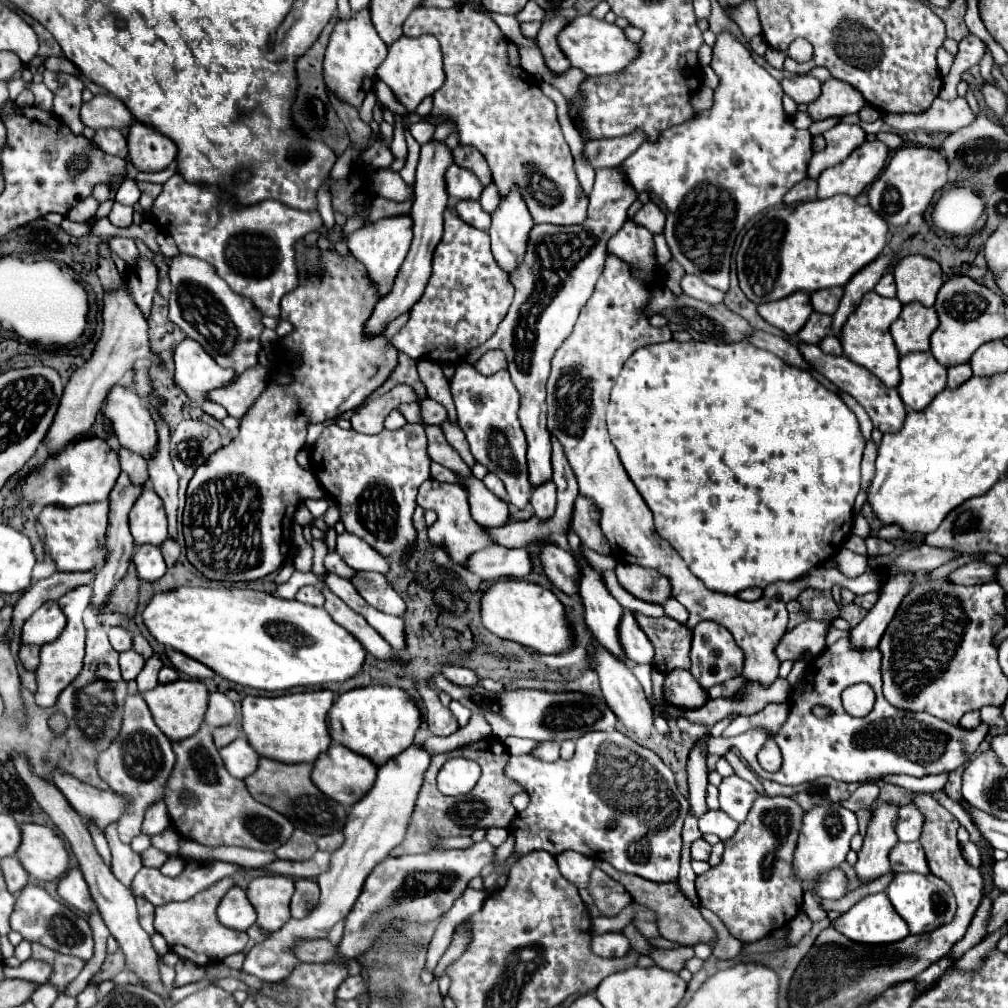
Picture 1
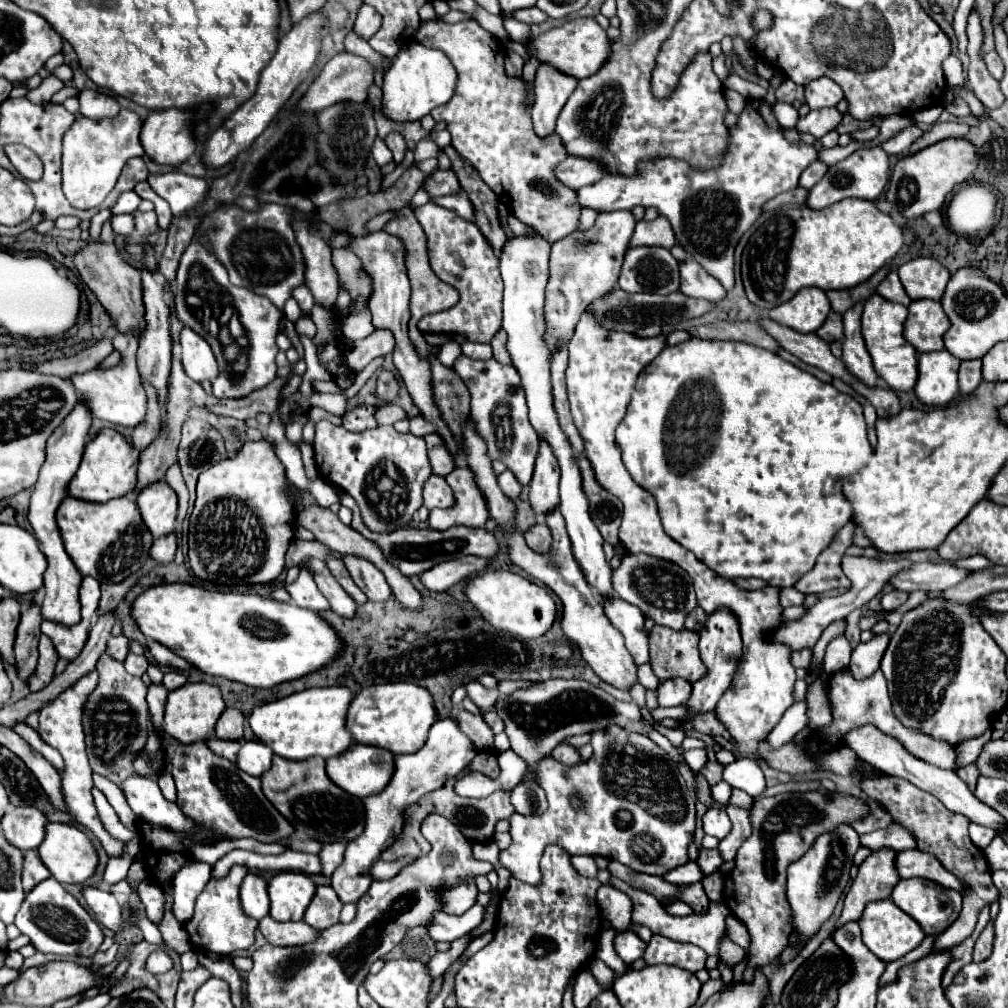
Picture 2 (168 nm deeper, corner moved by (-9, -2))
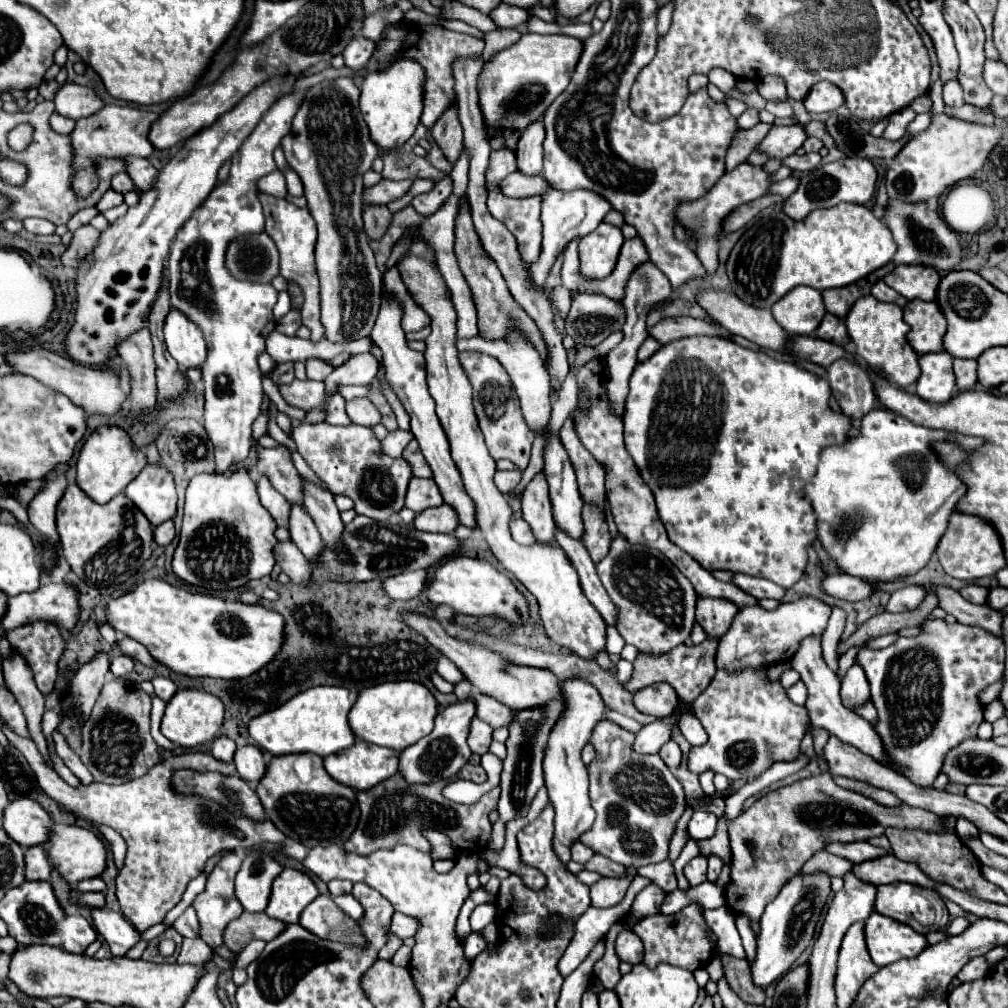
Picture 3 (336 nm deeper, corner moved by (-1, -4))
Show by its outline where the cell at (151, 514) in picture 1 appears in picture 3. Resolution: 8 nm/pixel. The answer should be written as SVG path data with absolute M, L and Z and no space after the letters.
M146 464L144 470L128 484L124 492L134 506L156 528L176 516L176 488L174 478L162 466Z

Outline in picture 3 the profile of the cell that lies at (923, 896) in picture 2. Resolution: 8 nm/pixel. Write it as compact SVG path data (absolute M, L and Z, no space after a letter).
M894 882L894 884L878 886L874 910L884 916L890 916L902 924L912 926L918 934L944 930L948 926L948 918L950 918L944 900L934 890L928 890L928 888L922 888L916 884L908 884L908 882Z

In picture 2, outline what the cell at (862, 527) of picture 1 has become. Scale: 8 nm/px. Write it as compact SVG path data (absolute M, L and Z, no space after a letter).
M972 556L972 558L964 558L960 562L954 562L956 566L962 566L966 570L980 570L980 568L990 568L994 566L992 562L988 562L984 556Z

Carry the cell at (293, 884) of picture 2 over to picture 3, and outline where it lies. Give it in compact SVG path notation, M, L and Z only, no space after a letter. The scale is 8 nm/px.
M286 868L272 884L270 902L266 914L286 924L298 922L300 912L318 896L318 888L308 874Z

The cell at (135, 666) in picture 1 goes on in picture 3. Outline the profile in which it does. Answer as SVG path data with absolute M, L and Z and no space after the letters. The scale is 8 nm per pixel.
M116 654L112 656L110 660L110 670L116 674L116 676L126 676L134 670L134 660L126 654Z

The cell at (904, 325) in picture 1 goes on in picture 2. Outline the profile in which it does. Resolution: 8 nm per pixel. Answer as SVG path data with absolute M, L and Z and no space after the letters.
M914 300L908 306L910 314L906 320L904 336L922 354L944 350L942 336L950 328L950 320L942 310L940 302L934 300Z

